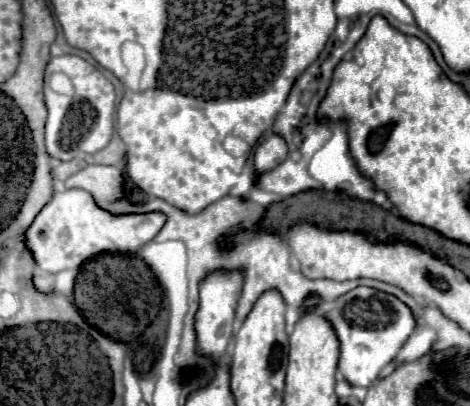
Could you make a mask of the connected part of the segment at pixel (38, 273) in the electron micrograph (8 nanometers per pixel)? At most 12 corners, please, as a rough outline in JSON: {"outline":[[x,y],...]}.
{"outline":[[56,192],[26,232],[34,286],[73,302],[82,265],[136,252],[162,212],[112,214]]}

